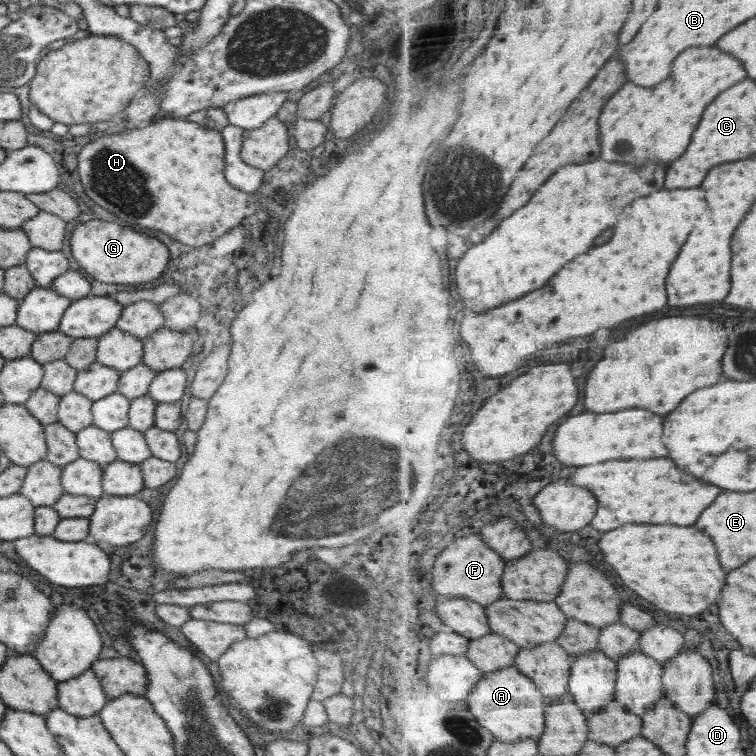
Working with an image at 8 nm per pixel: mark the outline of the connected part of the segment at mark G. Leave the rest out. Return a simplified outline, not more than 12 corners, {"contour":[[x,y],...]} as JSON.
{"contour":[[106,220],[74,228],[72,256],[110,284],[156,280],[168,248]]}

